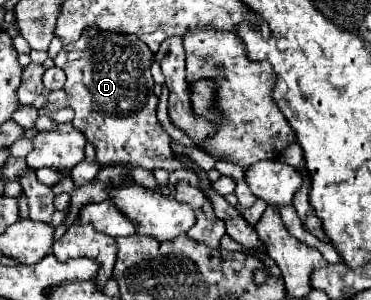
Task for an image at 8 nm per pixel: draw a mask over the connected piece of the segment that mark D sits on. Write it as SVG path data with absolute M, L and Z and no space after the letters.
M83 31L79 41L69 43L55 57L55 65L65 71L65 93L69 107L75 111L73 127L85 133L87 141L97 151L97 161L125 163L143 169L187 169L181 161L171 157L169 135L157 121L157 103L153 95L151 67L153 53L135 35L119 35L111 31Z

